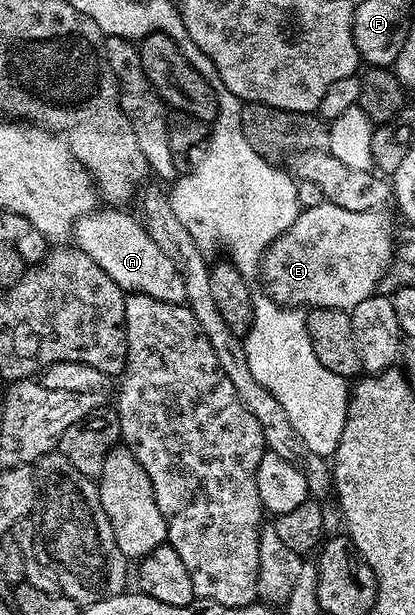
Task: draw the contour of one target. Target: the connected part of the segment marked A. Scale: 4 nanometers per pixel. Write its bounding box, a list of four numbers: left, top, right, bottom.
[73,206,186,305]

